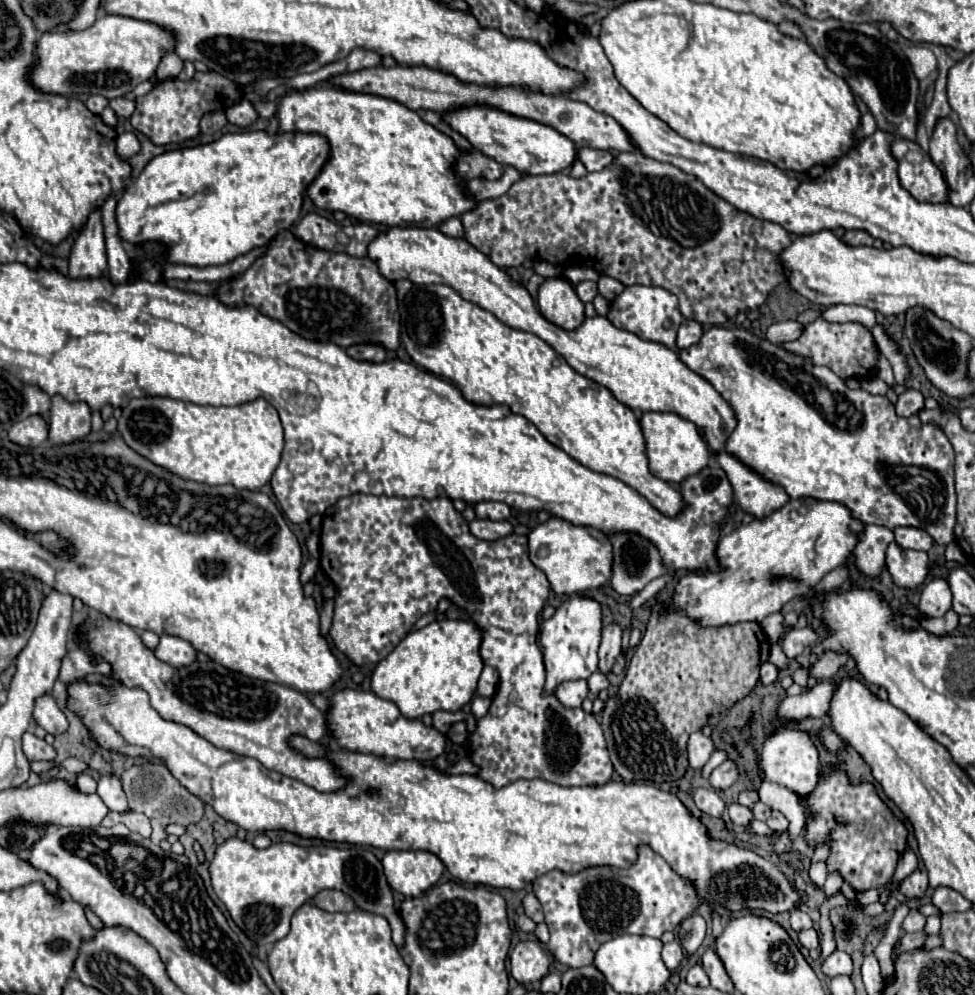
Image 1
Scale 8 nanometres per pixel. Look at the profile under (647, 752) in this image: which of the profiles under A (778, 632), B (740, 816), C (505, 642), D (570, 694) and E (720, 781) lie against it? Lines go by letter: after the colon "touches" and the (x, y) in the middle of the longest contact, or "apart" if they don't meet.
A: touches (765, 633)
B: apart
C: touches (606, 747)
D: apart
E: apart

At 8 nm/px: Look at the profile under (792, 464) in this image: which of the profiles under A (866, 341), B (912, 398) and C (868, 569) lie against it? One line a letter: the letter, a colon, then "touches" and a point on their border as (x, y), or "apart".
A: touches (811, 363)
B: touches (900, 414)
C: touches (880, 525)

